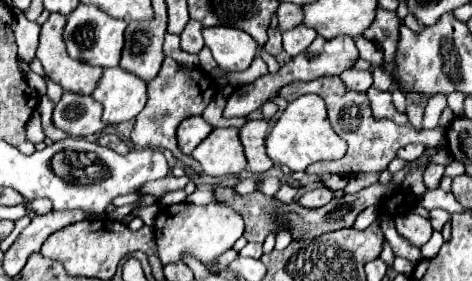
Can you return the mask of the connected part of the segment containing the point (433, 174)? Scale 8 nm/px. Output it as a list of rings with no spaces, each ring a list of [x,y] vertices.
[[[436,164],[436,166],[428,166],[426,170],[424,170],[424,184],[426,184],[426,188],[428,190],[436,190],[438,186],[440,186],[440,178],[444,176],[444,166],[440,166],[440,164]]]

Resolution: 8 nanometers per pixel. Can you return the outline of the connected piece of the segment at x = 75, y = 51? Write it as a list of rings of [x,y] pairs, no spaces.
[[[80,4],[72,14],[68,14],[68,22],[64,28],[64,42],[68,54],[74,60],[100,66],[100,68],[110,68],[110,66],[118,66],[120,62],[120,54],[124,46],[124,30],[126,30],[124,20],[112,18],[92,4]]]

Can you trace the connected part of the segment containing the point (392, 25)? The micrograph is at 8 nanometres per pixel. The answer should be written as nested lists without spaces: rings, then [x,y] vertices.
[[[378,8],[376,12],[376,20],[372,22],[372,26],[364,32],[364,36],[368,40],[374,40],[382,52],[384,52],[384,62],[386,66],[392,64],[392,52],[396,52],[396,36],[398,36],[398,16],[396,12],[388,12],[384,8]]]

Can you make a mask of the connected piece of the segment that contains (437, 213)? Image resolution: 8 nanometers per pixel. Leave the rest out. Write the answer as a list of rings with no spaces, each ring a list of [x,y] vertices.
[[[436,208],[436,210],[430,210],[430,224],[432,224],[432,228],[434,230],[442,230],[442,226],[446,224],[450,220],[450,214],[446,212],[446,210],[440,210],[440,208]]]

